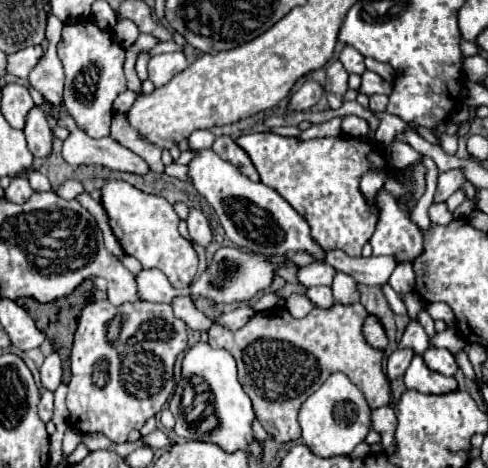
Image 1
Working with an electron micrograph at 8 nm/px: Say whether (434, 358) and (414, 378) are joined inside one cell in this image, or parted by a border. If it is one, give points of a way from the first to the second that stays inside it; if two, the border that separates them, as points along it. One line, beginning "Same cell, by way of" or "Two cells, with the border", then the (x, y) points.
Two cells, with the border (423, 356), (425, 365), (431, 371), (436, 371), (441, 373), (441, 375), (455, 376)

